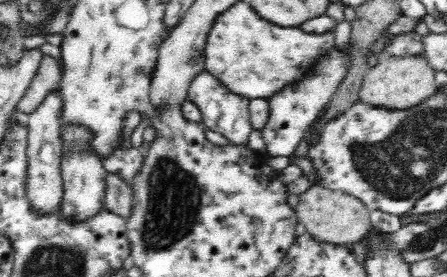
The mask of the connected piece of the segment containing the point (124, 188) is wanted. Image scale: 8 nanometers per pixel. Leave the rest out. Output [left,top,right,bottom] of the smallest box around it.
[104,173,133,219]

